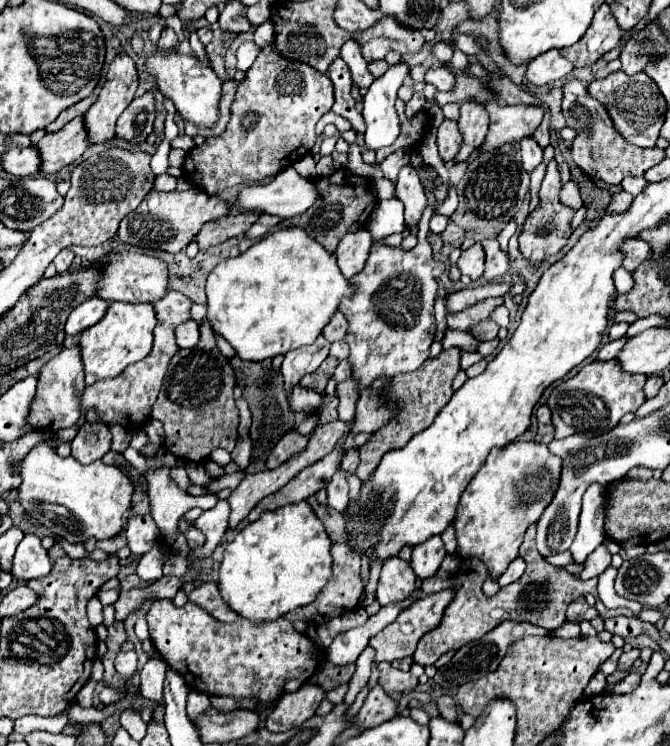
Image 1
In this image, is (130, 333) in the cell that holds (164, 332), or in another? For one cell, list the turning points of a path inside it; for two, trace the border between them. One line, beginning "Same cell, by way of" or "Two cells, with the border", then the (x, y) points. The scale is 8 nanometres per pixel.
Two cells, with the border (85, 387), (95, 384), (98, 380), (119, 376), (127, 367), (143, 360), (150, 354), (153, 346), (153, 331), (157, 324), (156, 313), (152, 303)

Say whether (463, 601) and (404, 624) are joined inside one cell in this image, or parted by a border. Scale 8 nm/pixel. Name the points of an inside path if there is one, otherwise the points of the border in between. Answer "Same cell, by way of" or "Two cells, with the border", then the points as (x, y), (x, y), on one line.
Two cells, with the border (412, 657), (422, 636), (435, 630), (440, 625), (444, 610), (453, 598), (454, 591), (451, 588)

